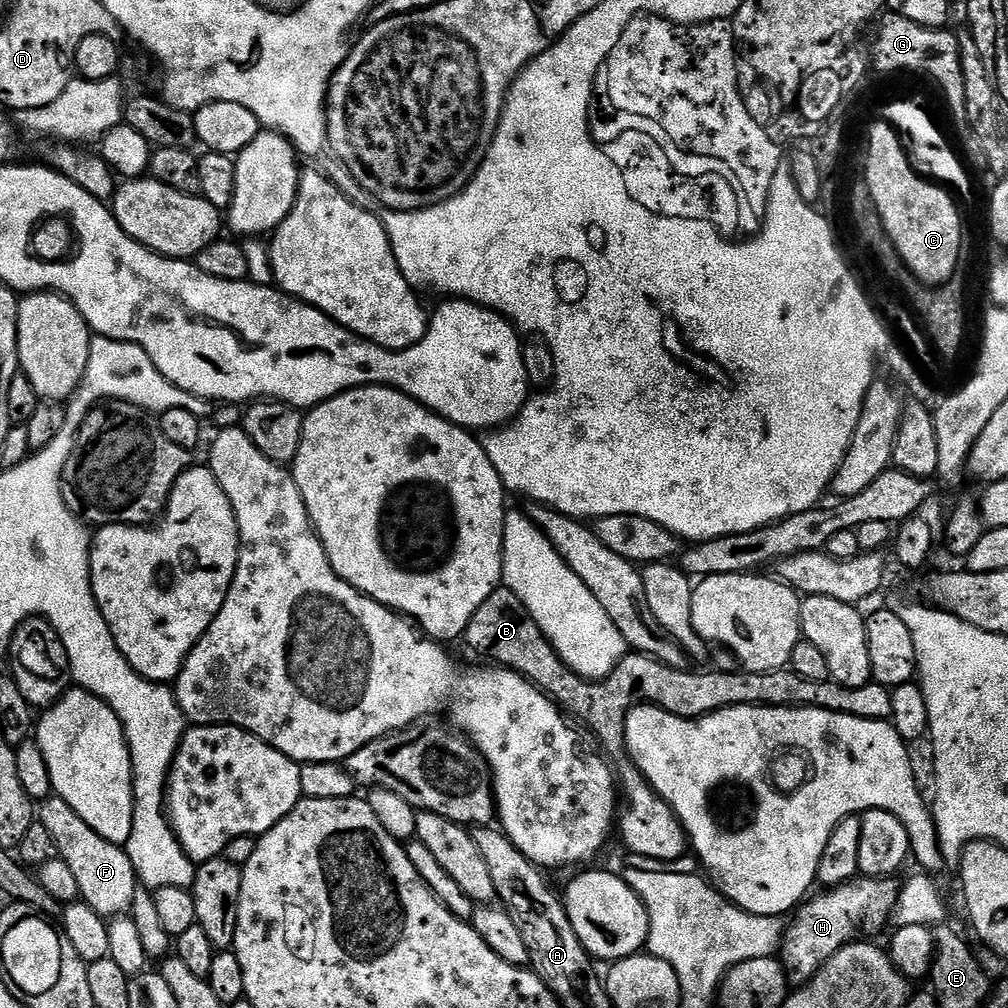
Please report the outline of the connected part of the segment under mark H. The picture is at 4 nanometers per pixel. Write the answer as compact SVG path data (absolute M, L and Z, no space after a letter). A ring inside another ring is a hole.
M857 878L821 891L821 896L805 899L785 927L784 943L778 953L780 963L791 973L791 983L796 986L807 984L837 950L853 943L859 932L880 932L888 920L890 924L901 890L896 882L892 878Z

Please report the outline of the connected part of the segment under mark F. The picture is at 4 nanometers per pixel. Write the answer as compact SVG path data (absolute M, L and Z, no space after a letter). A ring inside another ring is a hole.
M53 795L43 801L38 808L39 823L50 830L54 842L58 842L60 859L70 866L74 879L80 887L80 900L89 904L99 916L111 918L125 915L134 902L134 894L138 891L136 871L130 862L127 851L121 845L111 844L102 834L90 830L62 797Z

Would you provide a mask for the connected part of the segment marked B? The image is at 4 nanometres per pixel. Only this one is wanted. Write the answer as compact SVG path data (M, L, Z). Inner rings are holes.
M503 586L496 587L490 598L478 606L474 618L470 618L467 640L478 655L488 659L485 661L525 676L545 696L552 697L565 713L589 724L587 727L595 743L601 744L599 747L612 765L618 792L623 800L618 808L618 836L620 832L620 840L629 848L632 856L647 860L683 860L690 845L688 835L672 813L672 807L657 796L628 755L628 748L624 744L624 719L635 704L653 704L655 708L687 720L708 716L723 708L736 708L739 704L766 708L825 708L867 720L888 720L892 714L891 691L875 682L869 682L861 688L847 688L828 680L810 682L791 670L692 672L671 668L652 656L633 651L621 658L616 669L605 680L585 680L564 663L524 603Z

